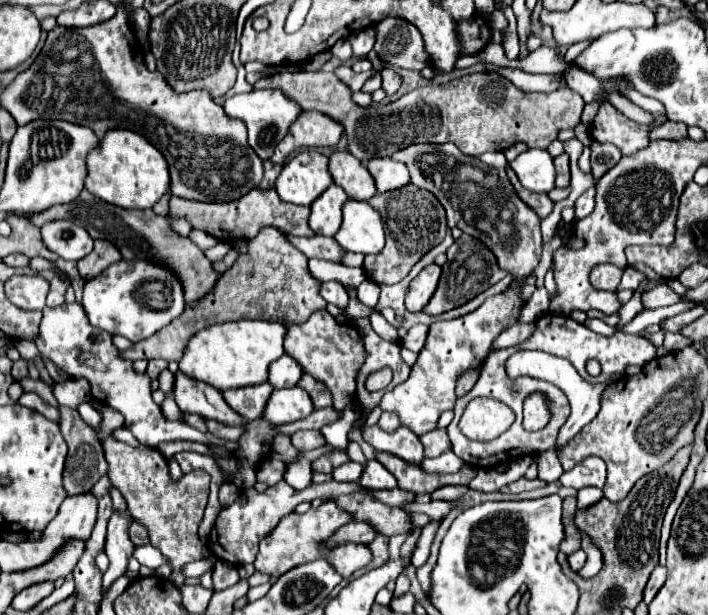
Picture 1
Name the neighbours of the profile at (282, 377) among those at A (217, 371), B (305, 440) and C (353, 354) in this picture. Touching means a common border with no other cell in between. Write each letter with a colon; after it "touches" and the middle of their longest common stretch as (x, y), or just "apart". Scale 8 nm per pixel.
A: touches (272, 363)
B: apart
C: touches (297, 362)

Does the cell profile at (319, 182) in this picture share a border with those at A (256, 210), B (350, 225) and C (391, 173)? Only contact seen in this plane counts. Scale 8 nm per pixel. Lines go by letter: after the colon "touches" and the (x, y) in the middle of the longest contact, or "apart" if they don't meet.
A: touches (288, 202)
B: apart
C: apart

